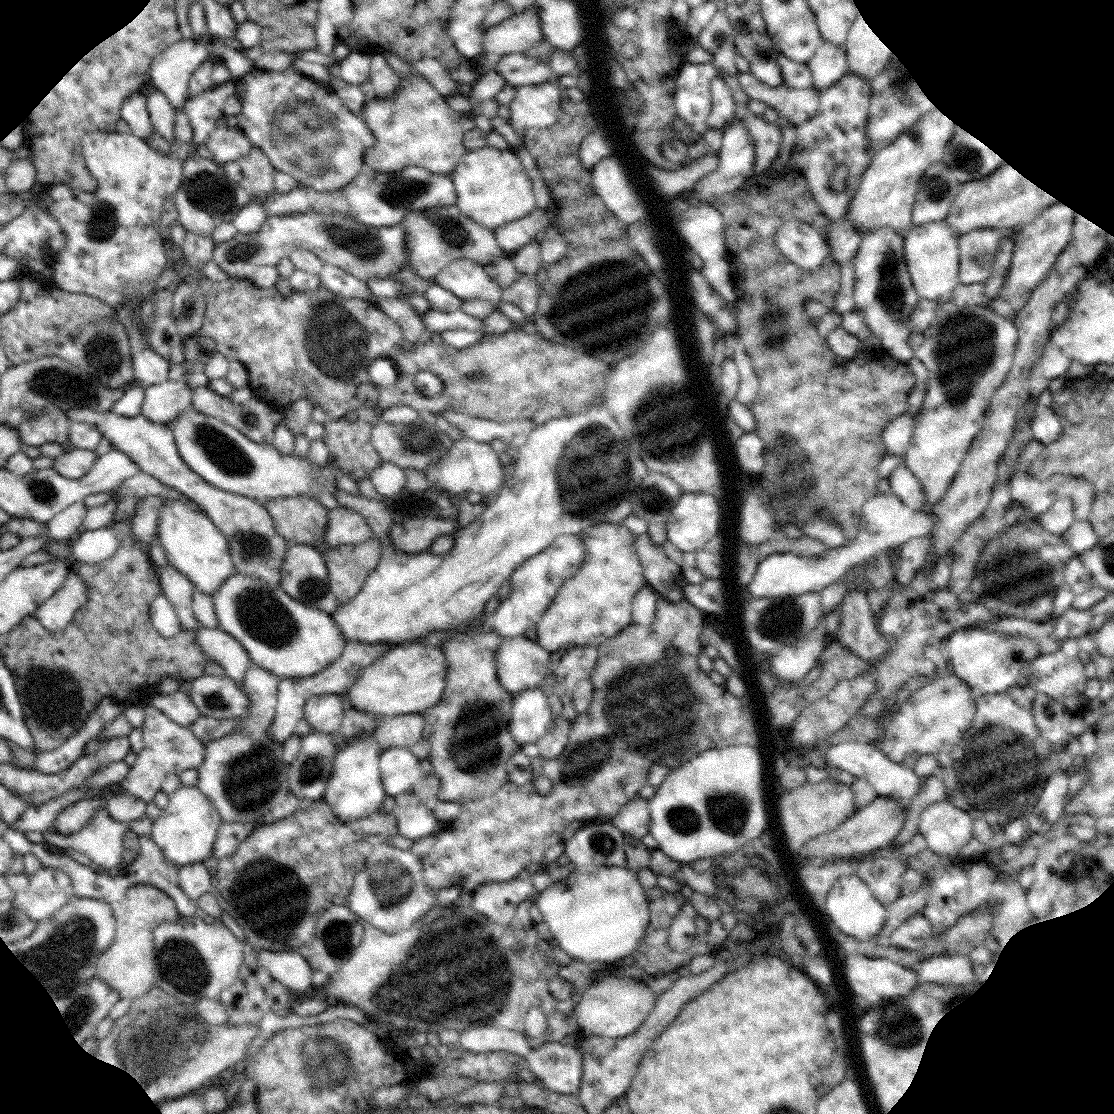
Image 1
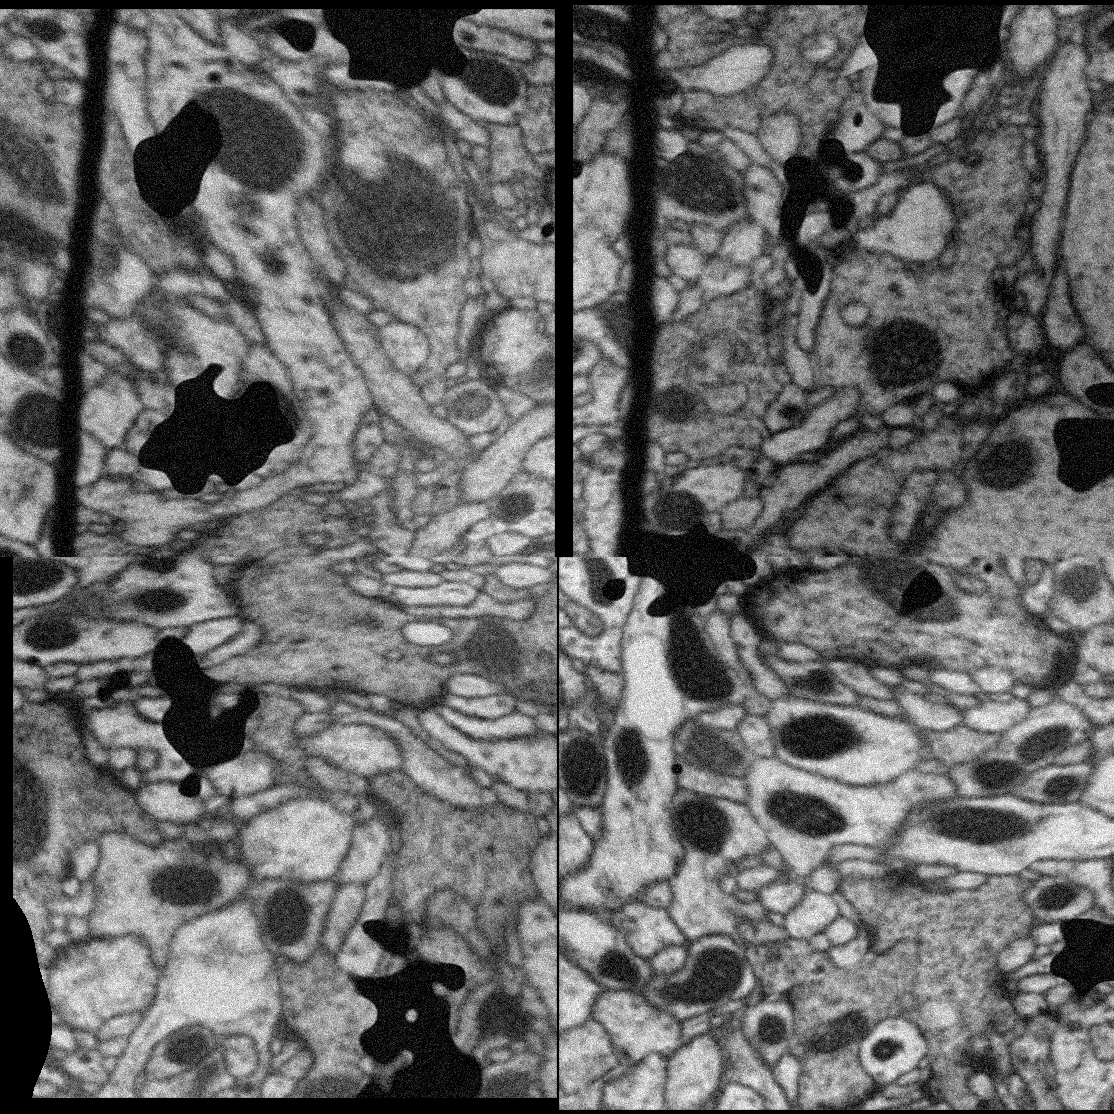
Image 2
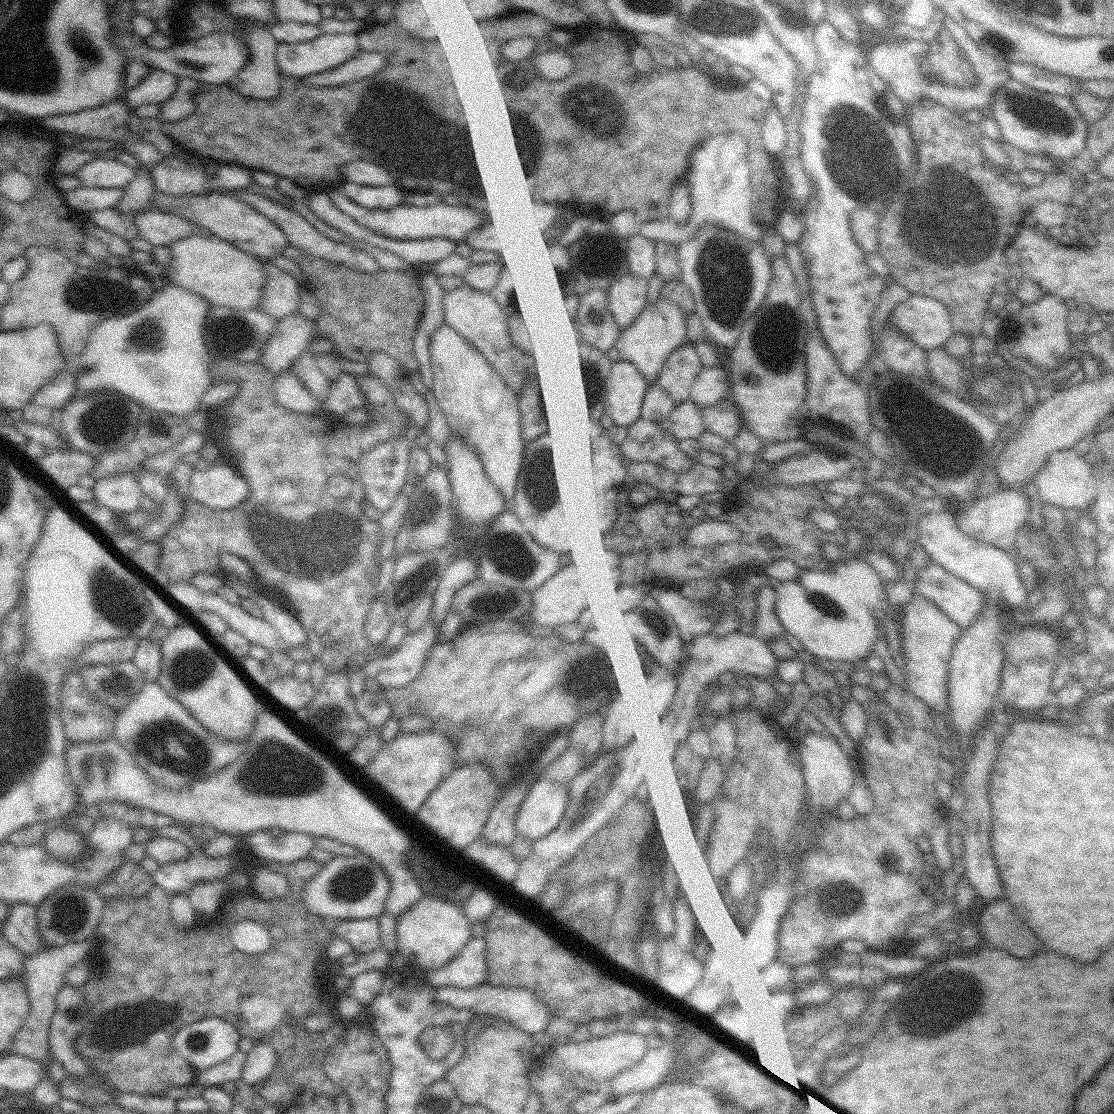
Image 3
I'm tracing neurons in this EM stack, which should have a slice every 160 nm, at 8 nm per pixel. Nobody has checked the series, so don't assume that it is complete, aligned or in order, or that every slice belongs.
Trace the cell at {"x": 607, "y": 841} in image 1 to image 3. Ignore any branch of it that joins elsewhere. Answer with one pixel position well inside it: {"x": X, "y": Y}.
{"x": 599, "y": 792}

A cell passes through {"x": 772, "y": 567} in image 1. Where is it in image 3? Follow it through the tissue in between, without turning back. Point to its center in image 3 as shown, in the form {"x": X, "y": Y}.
{"x": 731, "y": 281}

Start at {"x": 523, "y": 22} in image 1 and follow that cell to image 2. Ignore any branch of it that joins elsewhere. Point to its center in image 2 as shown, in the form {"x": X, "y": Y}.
{"x": 167, "y": 800}

